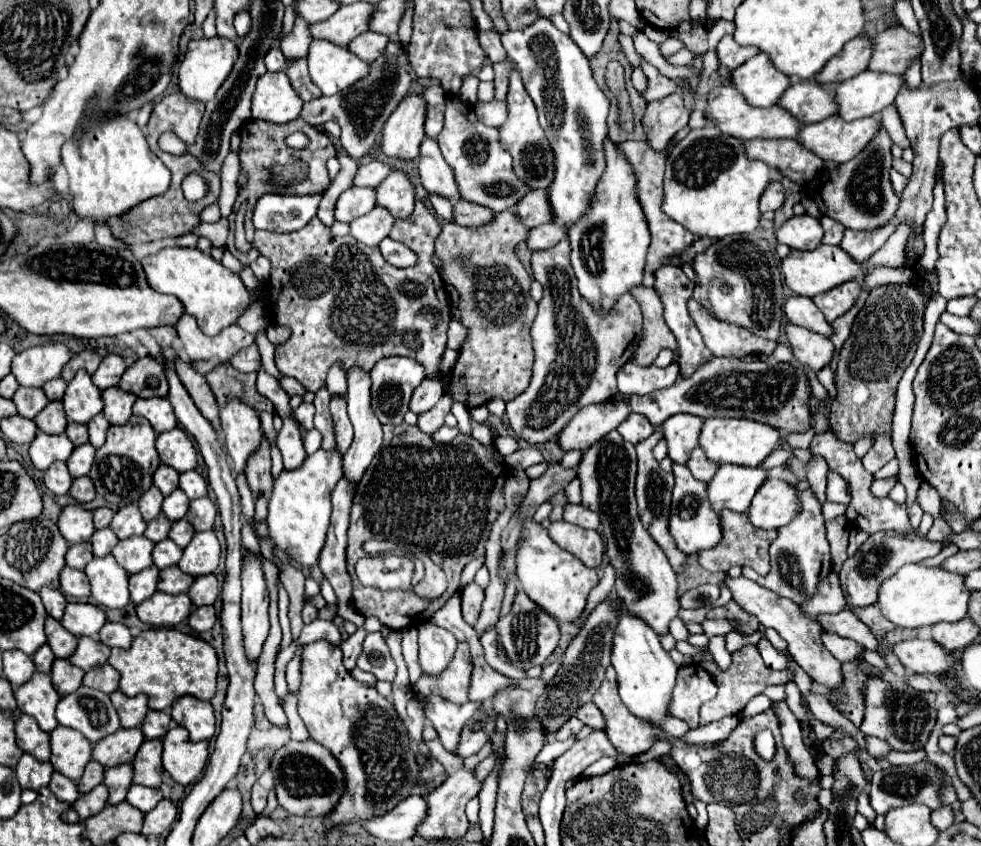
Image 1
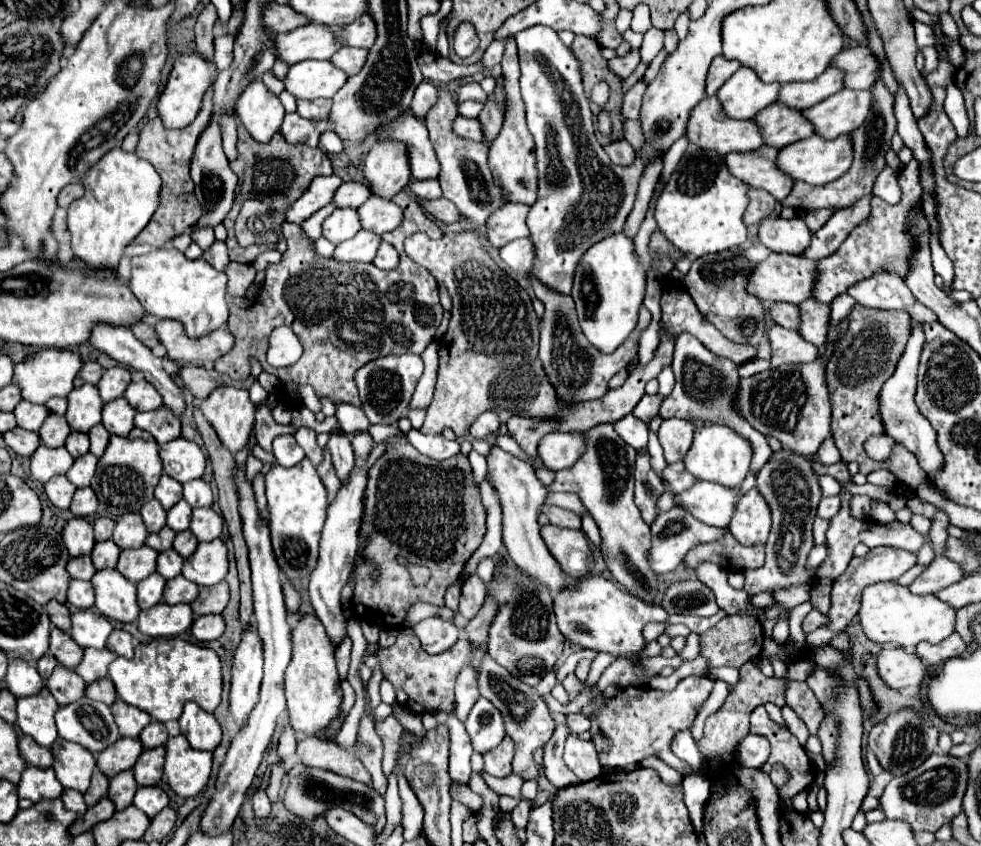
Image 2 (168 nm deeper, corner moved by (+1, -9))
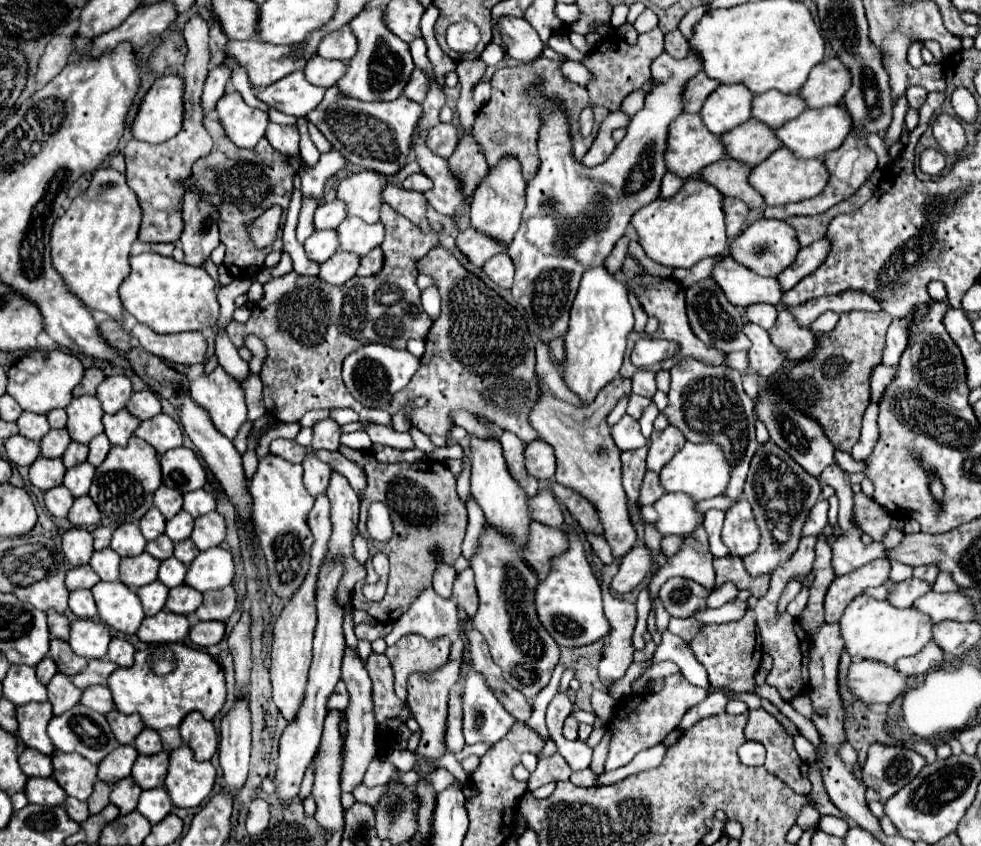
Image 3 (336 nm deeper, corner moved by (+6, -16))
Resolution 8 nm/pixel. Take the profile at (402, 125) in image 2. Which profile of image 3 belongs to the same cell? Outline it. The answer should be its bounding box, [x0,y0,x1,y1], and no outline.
[307,84,421,176]

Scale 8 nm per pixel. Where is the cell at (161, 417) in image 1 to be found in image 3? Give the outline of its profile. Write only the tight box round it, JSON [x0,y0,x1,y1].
[135,414,183,454]

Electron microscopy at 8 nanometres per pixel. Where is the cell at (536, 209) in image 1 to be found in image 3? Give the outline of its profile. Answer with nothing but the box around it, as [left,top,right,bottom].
[455,228,503,268]

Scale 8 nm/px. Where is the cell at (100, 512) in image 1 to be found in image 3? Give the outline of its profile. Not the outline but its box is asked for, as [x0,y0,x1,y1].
[91,526,113,550]

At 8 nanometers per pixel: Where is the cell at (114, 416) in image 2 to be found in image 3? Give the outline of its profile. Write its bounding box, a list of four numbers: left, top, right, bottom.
[103,410,141,446]

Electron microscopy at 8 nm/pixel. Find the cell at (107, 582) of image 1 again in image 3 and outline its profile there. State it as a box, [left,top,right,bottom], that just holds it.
[91,580,145,634]

